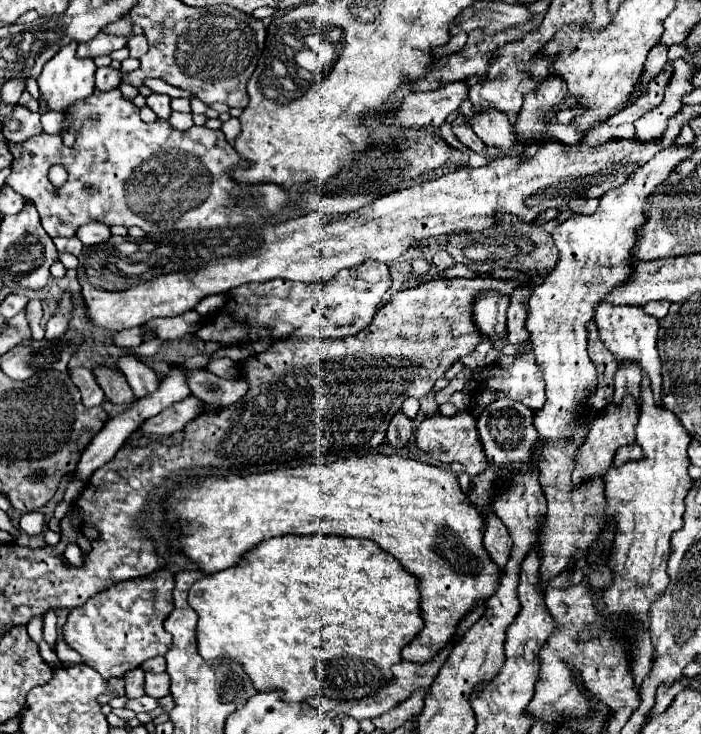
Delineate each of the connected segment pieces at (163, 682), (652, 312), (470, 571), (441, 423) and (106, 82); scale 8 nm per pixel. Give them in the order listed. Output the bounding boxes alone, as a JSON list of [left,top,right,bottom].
[[144,672,170,698],[643,300,669,320],[158,454,501,662],[413,410,489,478],[95,66,121,90]]

